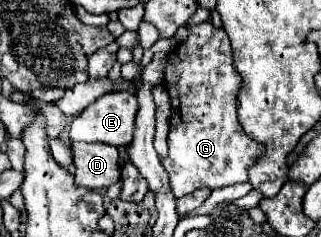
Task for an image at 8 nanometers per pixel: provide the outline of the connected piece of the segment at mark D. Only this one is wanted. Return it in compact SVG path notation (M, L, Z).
M73 143L73 163L77 167L75 171L75 183L87 189L103 189L121 179L121 165L119 165L119 149L109 147L107 143Z

